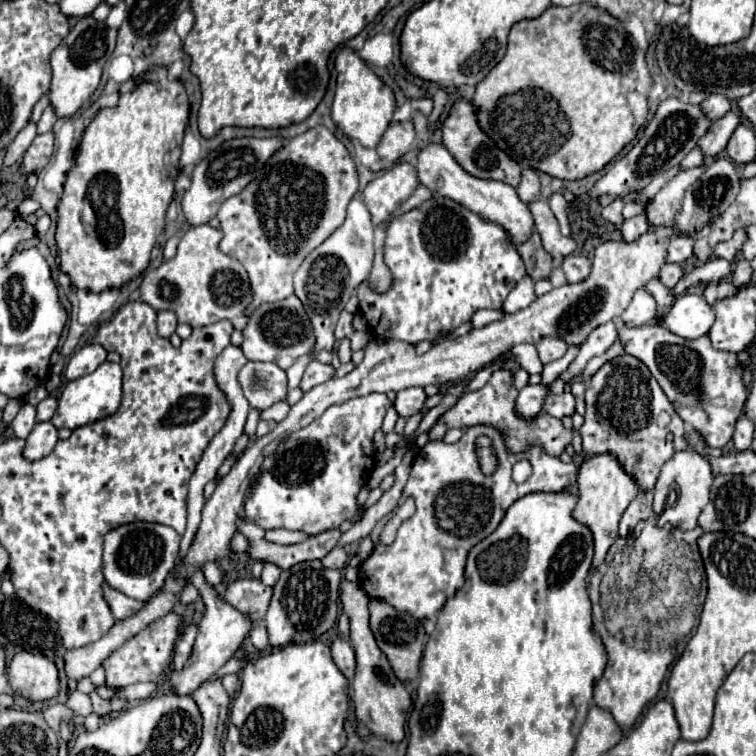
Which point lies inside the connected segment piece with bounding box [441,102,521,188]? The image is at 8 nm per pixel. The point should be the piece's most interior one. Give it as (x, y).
(475, 152)

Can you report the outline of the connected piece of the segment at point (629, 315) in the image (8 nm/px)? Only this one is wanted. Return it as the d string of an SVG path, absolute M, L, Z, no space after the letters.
M639 288L631 300L631 304L627 306L627 310L621 314L623 324L627 324L627 328L635 328L635 326L643 326L649 324L653 318L657 316L657 304L655 298Z

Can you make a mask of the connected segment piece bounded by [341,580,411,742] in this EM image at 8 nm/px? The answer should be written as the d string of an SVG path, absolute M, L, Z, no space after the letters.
M349 580L341 582L342 611L349 616L349 622L351 622L351 644L357 656L357 672L351 684L351 694L353 694L351 700L355 704L357 720L363 720L371 734L391 742L399 742L405 736L405 712L411 706L411 696L407 694L403 684L395 678L387 658L383 656L383 652L379 650L375 642L375 636L369 628L367 604L369 604L369 596L367 592L363 592L359 584L353 584Z

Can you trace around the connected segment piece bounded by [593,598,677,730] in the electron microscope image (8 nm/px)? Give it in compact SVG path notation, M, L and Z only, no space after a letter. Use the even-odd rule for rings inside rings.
M595 598L595 612L593 612L593 630L599 634L599 638L603 640L605 644L605 650L607 650L607 668L603 672L603 678L599 680L599 684L595 686L595 692L593 692L593 702L611 712L615 722L627 730L631 728L637 718L641 716L641 712L645 710L645 706L657 696L659 688L661 688L661 682L665 678L665 672L667 668L671 666L671 662L675 662L677 654L673 650L659 650L659 652L647 652L647 650L637 650L637 648L631 648L627 644L623 644L621 640L615 640L607 630L605 630L605 624L603 624L603 612L599 608L599 598Z

